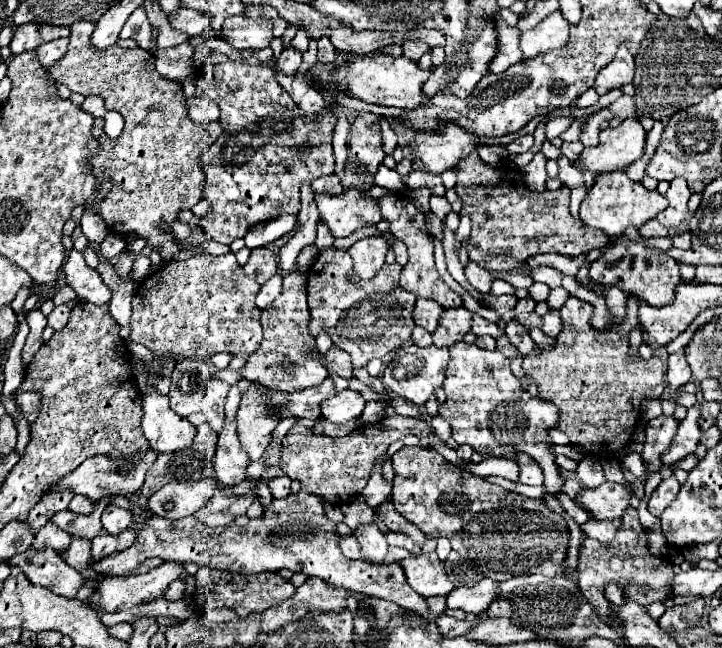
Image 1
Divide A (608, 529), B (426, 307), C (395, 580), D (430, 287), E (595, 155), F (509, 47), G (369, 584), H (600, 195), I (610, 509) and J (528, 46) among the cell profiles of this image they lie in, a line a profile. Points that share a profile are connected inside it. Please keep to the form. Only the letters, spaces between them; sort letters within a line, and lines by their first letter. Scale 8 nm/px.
A
B
C G
D
E
F
H
I
J

